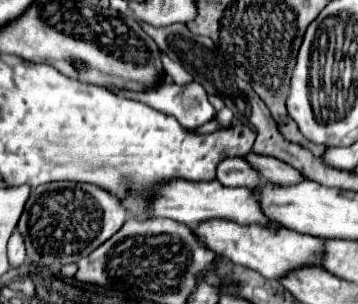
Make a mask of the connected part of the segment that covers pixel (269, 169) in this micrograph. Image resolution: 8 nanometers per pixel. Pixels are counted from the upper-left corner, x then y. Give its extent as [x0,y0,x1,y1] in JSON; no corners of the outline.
[246,153,306,185]

